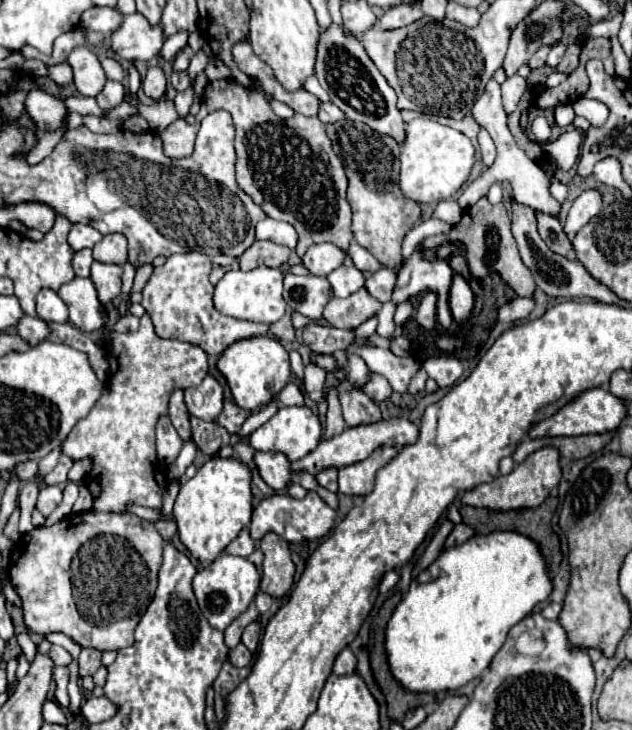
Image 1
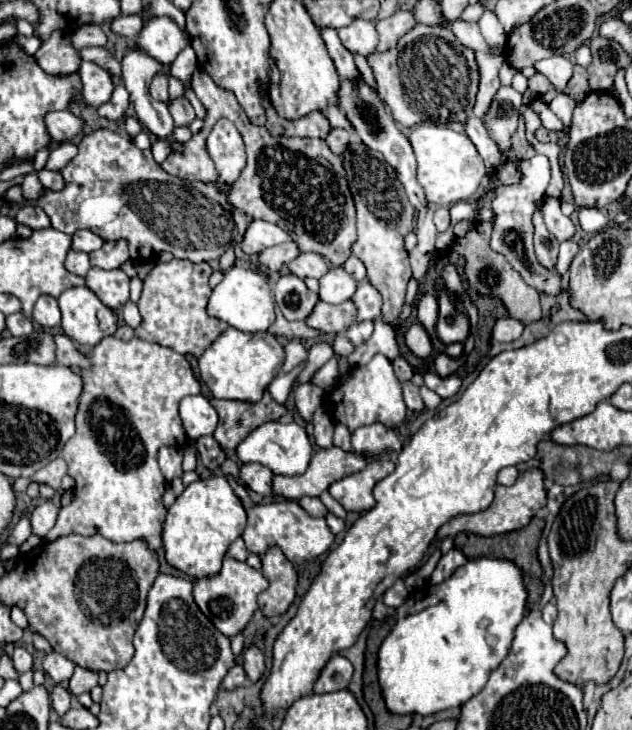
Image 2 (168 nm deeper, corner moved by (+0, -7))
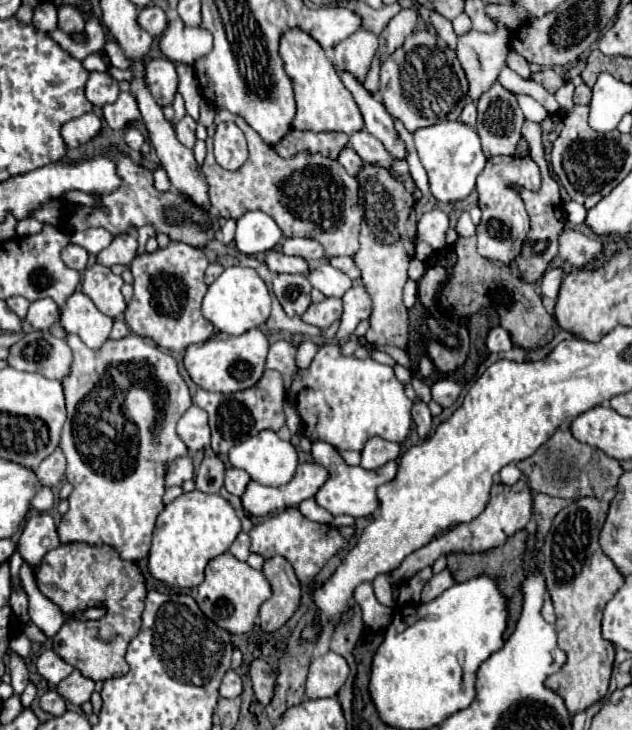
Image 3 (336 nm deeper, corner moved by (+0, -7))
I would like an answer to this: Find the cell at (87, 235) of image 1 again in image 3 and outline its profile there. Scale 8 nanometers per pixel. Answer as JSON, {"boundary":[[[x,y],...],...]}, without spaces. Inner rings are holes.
{"boundary":[[[88,228],[82,232],[72,232],[70,240],[74,244],[86,248],[92,254],[98,254],[100,250],[104,250],[114,240],[114,236],[106,228]]]}

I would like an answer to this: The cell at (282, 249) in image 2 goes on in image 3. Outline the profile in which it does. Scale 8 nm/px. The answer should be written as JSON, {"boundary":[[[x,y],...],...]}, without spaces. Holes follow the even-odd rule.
{"boundary":[[[286,238],[282,252],[288,256],[300,256],[304,260],[322,260],[324,256],[324,248],[320,242],[312,240],[312,238]]]}

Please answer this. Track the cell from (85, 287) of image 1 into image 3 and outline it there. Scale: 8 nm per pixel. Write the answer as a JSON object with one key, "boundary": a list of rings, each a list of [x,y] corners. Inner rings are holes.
{"boundary":[[[80,290],[74,292],[64,304],[60,324],[66,332],[80,336],[80,340],[94,350],[108,340],[108,334],[112,330],[112,318],[102,314]]]}

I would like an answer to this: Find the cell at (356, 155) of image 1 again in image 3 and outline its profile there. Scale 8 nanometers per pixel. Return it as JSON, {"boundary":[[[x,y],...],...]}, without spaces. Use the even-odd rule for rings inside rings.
{"boundary":[[[366,164],[358,174],[360,184],[360,210],[362,232],[360,250],[354,256],[356,266],[362,272],[362,282],[372,298],[370,330],[364,334],[368,342],[388,344],[400,350],[408,350],[408,310],[402,304],[402,288],[408,280],[408,262],[414,258],[416,242],[416,212],[414,200],[406,188],[394,180],[388,170]]]}

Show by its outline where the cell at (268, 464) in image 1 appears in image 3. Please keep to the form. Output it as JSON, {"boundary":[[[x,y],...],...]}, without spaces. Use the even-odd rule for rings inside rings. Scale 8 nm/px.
{"boundary":[[[238,468],[226,470],[224,488],[226,488],[230,494],[240,496],[240,494],[246,490],[246,484],[248,484],[248,482],[250,482],[250,476],[248,476],[244,470],[238,470]]]}

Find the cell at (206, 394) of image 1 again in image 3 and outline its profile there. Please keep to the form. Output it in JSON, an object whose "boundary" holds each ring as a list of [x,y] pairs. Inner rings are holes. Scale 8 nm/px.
{"boundary":[[[190,406],[188,412],[178,420],[176,434],[186,444],[190,452],[198,452],[210,444],[210,428],[208,428],[208,414],[198,408]]]}

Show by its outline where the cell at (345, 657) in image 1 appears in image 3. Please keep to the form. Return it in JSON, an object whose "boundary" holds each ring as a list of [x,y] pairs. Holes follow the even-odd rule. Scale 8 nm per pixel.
{"boundary":[[[326,652],[312,660],[308,680],[306,680],[306,696],[308,698],[332,698],[338,694],[348,676],[346,660],[336,652]]]}

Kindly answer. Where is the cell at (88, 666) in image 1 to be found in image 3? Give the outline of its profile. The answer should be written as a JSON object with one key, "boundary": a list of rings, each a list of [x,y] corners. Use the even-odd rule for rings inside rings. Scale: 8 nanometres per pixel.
{"boundary":[[[74,670],[68,678],[64,678],[56,690],[60,692],[60,696],[76,706],[82,706],[84,702],[90,700],[92,692],[94,692],[94,682],[90,678],[84,678],[78,670]]]}

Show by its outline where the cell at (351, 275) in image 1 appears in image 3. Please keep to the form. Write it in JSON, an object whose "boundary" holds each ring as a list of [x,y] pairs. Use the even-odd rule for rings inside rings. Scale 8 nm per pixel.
{"boundary":[[[320,264],[318,268],[314,268],[308,274],[308,280],[324,296],[334,296],[334,298],[342,298],[342,294],[352,286],[352,280],[344,276],[344,272],[340,272],[338,268],[332,268],[330,264]]]}

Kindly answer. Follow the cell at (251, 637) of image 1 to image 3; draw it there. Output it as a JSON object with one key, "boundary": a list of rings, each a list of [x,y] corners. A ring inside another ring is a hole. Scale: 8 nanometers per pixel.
{"boundary":[[[254,660],[250,664],[250,678],[252,678],[254,694],[258,702],[262,706],[268,706],[276,688],[276,672],[264,660]]]}

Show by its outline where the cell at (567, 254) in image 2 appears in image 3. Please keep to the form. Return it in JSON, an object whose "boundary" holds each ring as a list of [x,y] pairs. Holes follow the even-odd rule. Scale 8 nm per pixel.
{"boundary":[[[552,268],[552,270],[548,270],[548,272],[542,276],[540,296],[542,296],[544,304],[554,304],[554,302],[556,302],[558,290],[560,290],[560,284],[562,284],[562,276],[564,276],[564,272],[562,272],[560,268]]]}

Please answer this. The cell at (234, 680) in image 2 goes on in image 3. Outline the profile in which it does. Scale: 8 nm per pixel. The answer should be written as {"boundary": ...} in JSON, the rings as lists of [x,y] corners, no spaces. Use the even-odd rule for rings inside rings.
{"boundary":[[[228,670],[222,680],[222,686],[220,686],[220,696],[222,698],[236,698],[236,696],[240,696],[240,692],[242,692],[240,676],[234,670]]]}

